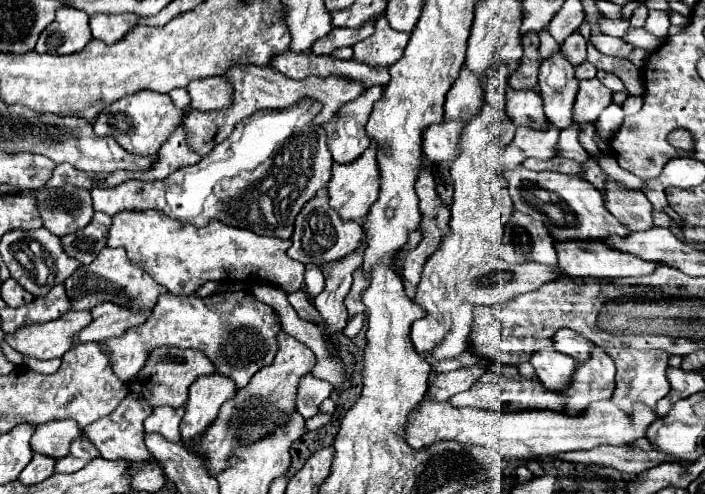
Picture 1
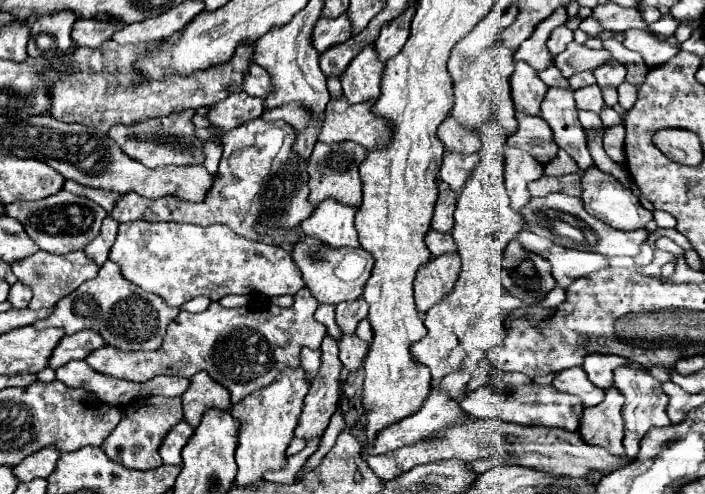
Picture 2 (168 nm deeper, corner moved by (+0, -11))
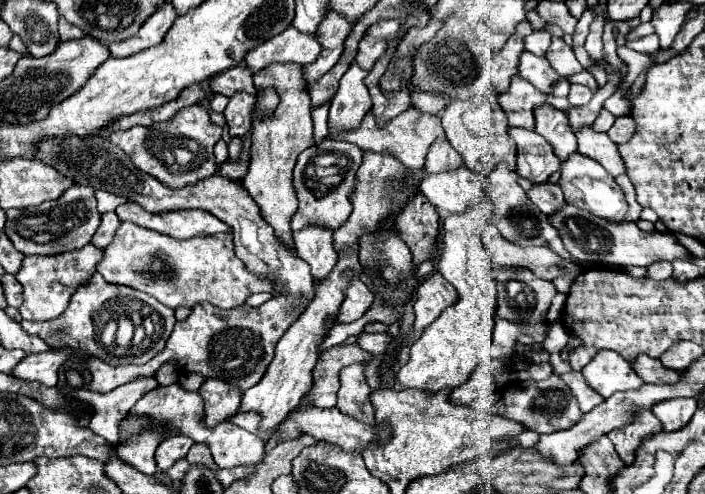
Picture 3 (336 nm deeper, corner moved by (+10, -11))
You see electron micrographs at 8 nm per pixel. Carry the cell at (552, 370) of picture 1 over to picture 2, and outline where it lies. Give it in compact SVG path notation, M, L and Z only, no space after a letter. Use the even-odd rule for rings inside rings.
M568 368L568 370L562 370L556 374L552 386L560 392L568 392L568 394L576 394L584 400L584 406L590 408L590 406L596 406L604 400L604 390L594 386L586 372L582 368Z

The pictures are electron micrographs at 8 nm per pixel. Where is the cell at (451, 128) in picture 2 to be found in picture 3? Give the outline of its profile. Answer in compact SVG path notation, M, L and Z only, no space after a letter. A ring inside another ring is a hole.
M436 140L426 156L426 174L454 170L462 164L462 156L450 146L448 140Z

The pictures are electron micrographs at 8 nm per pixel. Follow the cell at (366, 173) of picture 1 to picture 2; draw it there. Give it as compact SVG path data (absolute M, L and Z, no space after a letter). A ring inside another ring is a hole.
M324 200L300 228L306 236L316 238L330 248L358 248L360 242L354 228L356 210L358 208L336 204L336 200Z

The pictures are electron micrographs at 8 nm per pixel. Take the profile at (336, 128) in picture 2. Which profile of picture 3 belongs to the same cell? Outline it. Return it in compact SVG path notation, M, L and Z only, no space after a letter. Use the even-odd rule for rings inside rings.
M410 108L406 112L402 112L400 116L392 118L386 122L386 126L378 126L376 116L372 116L372 112L368 112L362 118L362 124L354 130L328 130L328 140L346 140L356 144L360 150L364 152L378 152L378 154L392 154L396 156L396 160L400 160L406 168L422 168L424 160L426 160L426 152L430 148L430 144L436 138L444 138L442 126L438 122L438 116L432 114L424 114L416 108Z

